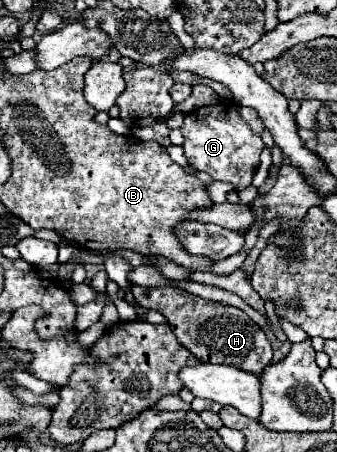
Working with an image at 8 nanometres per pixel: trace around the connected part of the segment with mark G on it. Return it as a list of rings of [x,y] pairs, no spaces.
[[[223,100],[211,106],[197,108],[185,116],[181,132],[185,136],[183,150],[193,168],[209,174],[213,180],[223,180],[235,186],[235,190],[251,184],[253,172],[259,164],[259,154],[265,148],[261,136],[253,134],[251,128],[241,120],[237,104]]]

